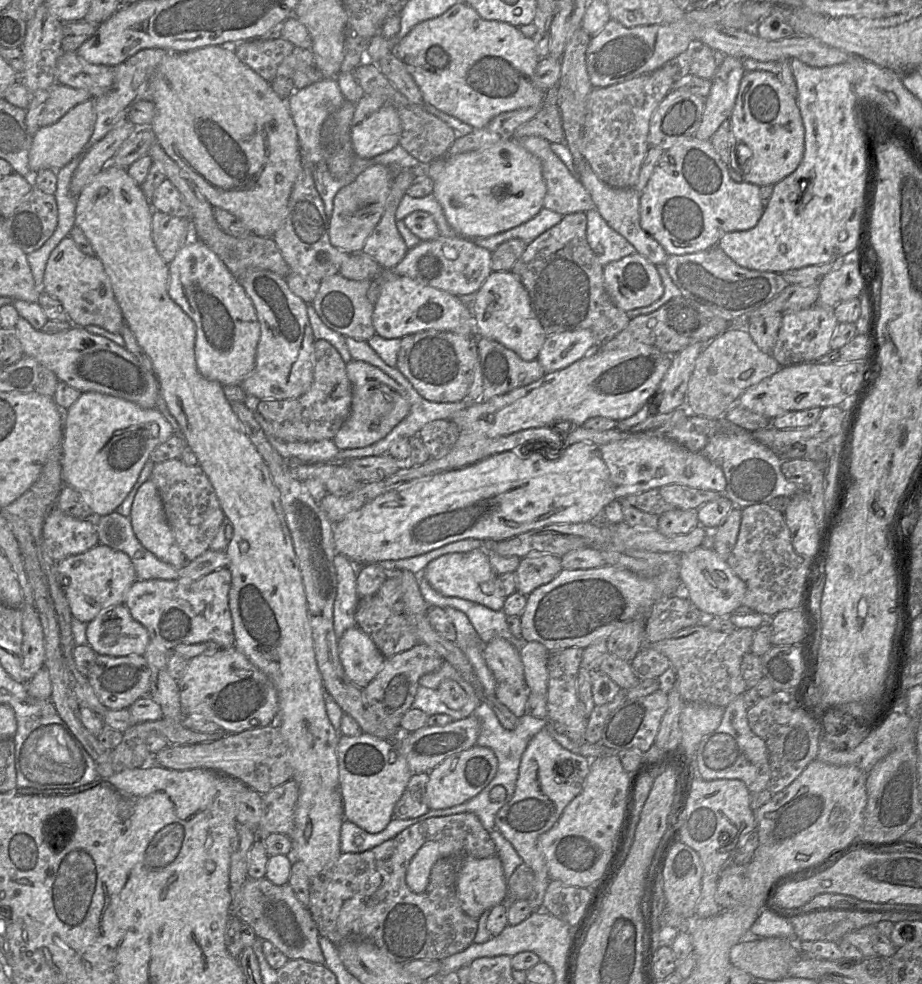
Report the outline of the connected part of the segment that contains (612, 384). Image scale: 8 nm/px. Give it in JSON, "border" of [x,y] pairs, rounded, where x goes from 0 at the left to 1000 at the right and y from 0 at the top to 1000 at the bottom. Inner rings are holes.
{"border":[[[697,349],[662,357],[643,356],[618,372],[591,379],[574,391],[526,409],[511,410],[503,417],[496,419],[488,428],[499,437],[511,437],[529,445],[551,443],[587,434],[620,437],[632,433],[643,424],[670,429],[684,424],[704,409],[727,368],[727,361]]]}

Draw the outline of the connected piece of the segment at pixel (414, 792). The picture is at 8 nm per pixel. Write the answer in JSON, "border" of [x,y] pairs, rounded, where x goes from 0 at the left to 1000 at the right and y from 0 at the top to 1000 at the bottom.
{"border":[[[464,786],[447,787],[436,809],[427,820],[427,831],[436,833],[452,831],[466,823],[461,808],[464,792]]]}

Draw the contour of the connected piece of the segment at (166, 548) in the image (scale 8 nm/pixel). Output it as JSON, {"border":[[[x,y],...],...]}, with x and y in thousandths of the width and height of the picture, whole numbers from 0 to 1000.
{"border":[[[163,487],[149,498],[141,528],[151,551],[172,569],[191,577],[204,571],[181,530],[174,501]]]}

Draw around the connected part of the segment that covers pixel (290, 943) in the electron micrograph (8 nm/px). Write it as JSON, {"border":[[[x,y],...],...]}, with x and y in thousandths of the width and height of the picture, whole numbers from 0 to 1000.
{"border":[[[269,891],[255,912],[251,932],[257,932],[262,938],[272,941],[280,953],[295,958],[315,976],[329,975],[343,980],[352,978],[346,961],[343,938],[312,897],[298,899],[287,891],[282,893]]]}

